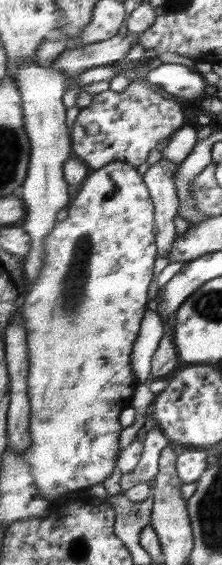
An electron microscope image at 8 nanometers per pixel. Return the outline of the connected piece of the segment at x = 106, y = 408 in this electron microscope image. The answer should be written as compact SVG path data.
M112 161L112 163L106 163L102 169L93 170L92 175L84 180L78 195L69 202L68 216L64 220L56 222L44 240L42 269L28 290L28 295L25 296L22 317L24 317L28 355L31 360L30 373L28 374L28 395L31 397L32 445L29 447L30 450L26 451L25 457L30 463L30 473L34 477L34 483L36 483L45 505L64 493L86 487L90 488L96 483L103 483L116 469L116 458L120 453L120 432L123 429L119 419L122 412L131 407L135 391L141 384L134 383L136 376L134 376L134 370L130 365L130 355L140 332L141 319L146 315L148 289L150 289L150 283L154 277L152 267L154 267L154 259L156 259L156 245L154 245L154 233L152 233L154 225L152 223L154 223L154 205L152 205L151 194L142 175L138 173L136 167L132 167L128 163Z

